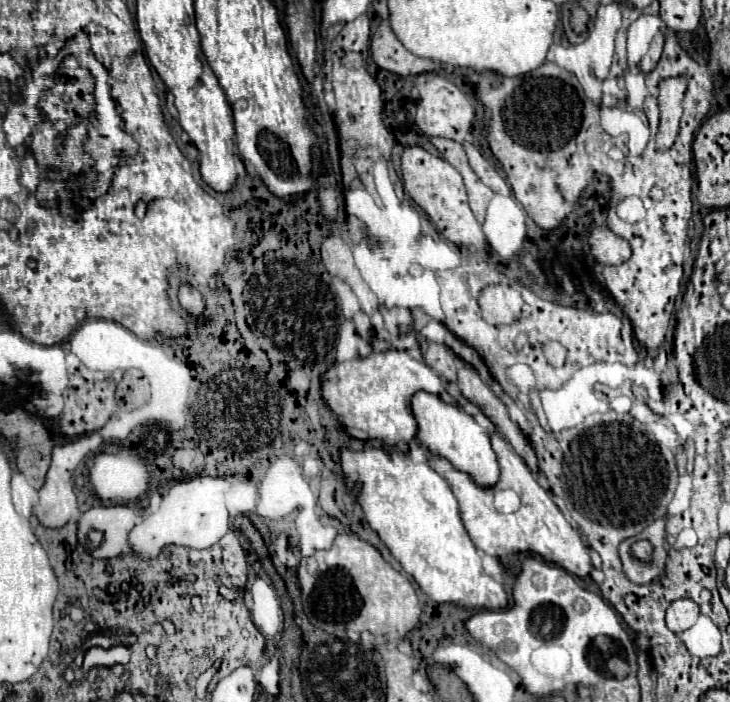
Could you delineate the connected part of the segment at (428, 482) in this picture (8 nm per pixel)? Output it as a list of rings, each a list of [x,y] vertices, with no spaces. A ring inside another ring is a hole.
[[[411,444],[407,452],[399,450],[383,450],[383,448],[365,448],[365,450],[341,450],[341,466],[345,472],[345,478],[349,484],[359,482],[361,498],[359,504],[365,512],[365,518],[369,526],[379,534],[379,538],[385,542],[385,546],[391,550],[395,560],[403,566],[403,570],[415,578],[415,582],[421,586],[421,590],[435,602],[455,602],[465,608],[475,610],[499,610],[507,606],[507,594],[503,590],[503,584],[495,582],[489,574],[483,572],[481,556],[477,554],[475,544],[467,536],[457,500],[447,484],[445,478],[441,478],[421,456],[421,449]]]

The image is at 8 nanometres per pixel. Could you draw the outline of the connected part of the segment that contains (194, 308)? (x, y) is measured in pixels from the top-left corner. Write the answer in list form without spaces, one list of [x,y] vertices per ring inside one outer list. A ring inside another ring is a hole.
[[[185,284],[185,286],[179,288],[179,302],[181,302],[181,306],[183,306],[185,310],[189,310],[193,316],[201,316],[203,310],[205,310],[205,304],[203,304],[201,294],[199,294],[193,286],[189,286],[189,284]]]

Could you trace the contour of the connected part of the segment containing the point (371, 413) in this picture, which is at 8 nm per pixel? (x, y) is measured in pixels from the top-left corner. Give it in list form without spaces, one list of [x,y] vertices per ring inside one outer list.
[[[405,350],[373,352],[367,358],[337,362],[323,374],[323,398],[327,406],[343,418],[345,428],[363,430],[369,438],[381,440],[387,446],[397,446],[399,442],[409,444],[417,438],[419,428],[411,412],[411,396],[419,390],[437,394],[443,402],[457,406],[457,400],[447,394],[441,376],[413,360]]]

